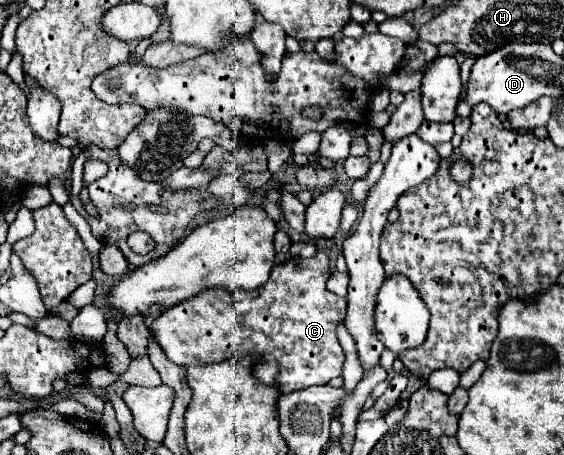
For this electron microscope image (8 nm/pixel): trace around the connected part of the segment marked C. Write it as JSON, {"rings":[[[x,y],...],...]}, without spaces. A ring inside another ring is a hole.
{"rings":[[[318,252],[314,258],[288,258],[286,262],[276,264],[270,272],[270,278],[256,290],[234,292],[228,288],[206,288],[200,294],[170,306],[160,318],[156,318],[152,332],[156,332],[156,340],[160,340],[164,354],[174,364],[184,368],[192,364],[214,364],[226,358],[254,358],[254,354],[258,354],[252,374],[262,384],[276,386],[280,394],[316,384],[328,384],[332,378],[342,376],[346,358],[336,336],[338,324],[344,322],[342,318],[346,298],[340,298],[326,288],[328,278],[330,258],[326,252]]]}

